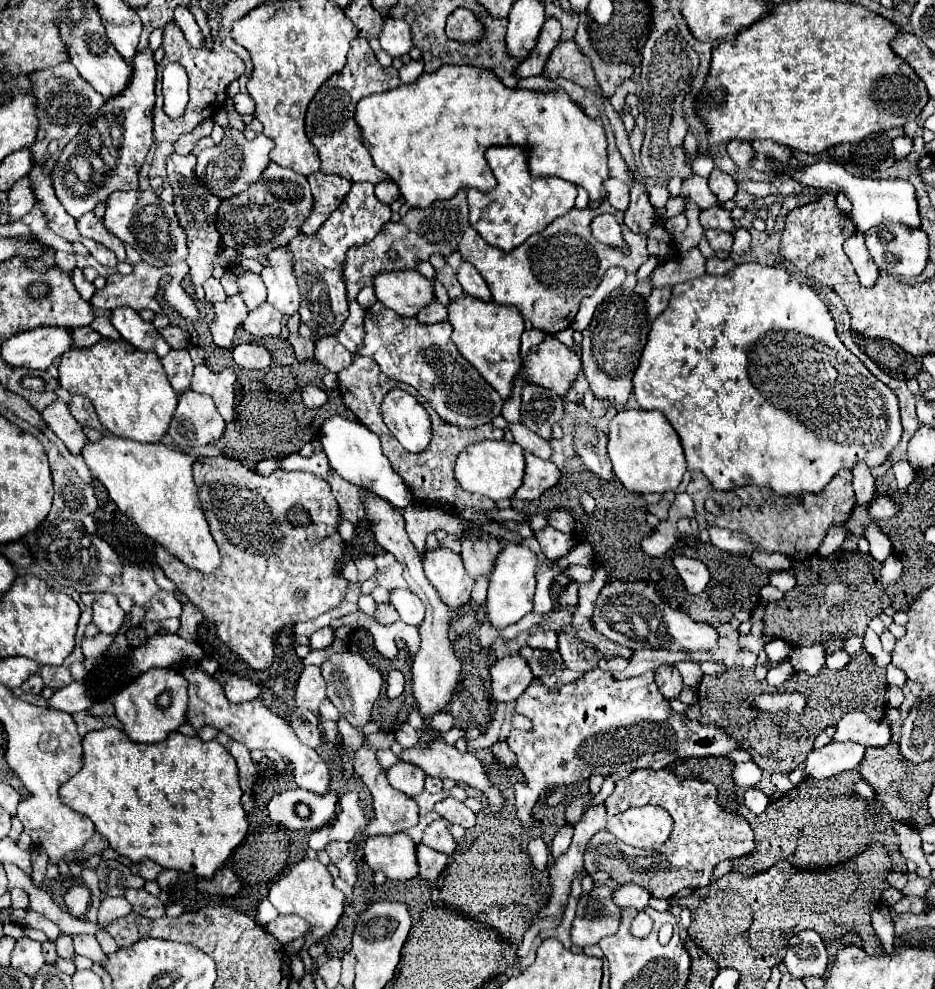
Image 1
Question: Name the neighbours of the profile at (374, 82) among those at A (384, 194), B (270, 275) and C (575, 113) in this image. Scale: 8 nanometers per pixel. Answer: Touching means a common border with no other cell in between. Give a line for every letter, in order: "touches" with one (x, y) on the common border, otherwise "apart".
A: touches (384, 181)
B: apart
C: touches (362, 135)

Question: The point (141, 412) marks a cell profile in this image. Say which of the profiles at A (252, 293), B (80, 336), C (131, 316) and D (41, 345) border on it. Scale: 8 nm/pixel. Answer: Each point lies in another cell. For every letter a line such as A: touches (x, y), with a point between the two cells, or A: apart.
A: apart
B: touches (88, 346)
C: touches (140, 348)
D: touches (65, 351)

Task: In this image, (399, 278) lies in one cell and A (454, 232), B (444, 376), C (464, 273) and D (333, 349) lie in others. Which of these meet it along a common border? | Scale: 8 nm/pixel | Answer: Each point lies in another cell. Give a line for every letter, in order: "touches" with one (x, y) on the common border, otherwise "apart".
A: touches (391, 270)
B: touches (395, 311)
C: apart
D: apart

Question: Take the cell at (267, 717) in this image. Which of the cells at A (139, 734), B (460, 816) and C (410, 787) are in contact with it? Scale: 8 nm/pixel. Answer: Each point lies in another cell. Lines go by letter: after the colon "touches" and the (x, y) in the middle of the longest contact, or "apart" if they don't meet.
A: touches (187, 691)
B: apart
C: apart

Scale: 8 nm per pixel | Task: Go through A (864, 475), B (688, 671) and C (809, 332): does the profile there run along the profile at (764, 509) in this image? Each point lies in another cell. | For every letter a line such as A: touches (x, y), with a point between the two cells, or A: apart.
A: touches (853, 487)
B: apart
C: touches (767, 486)

